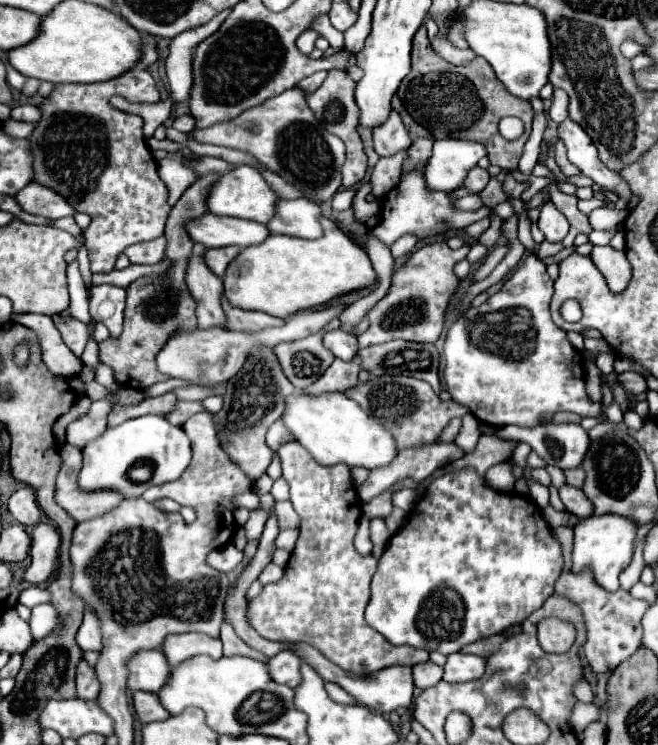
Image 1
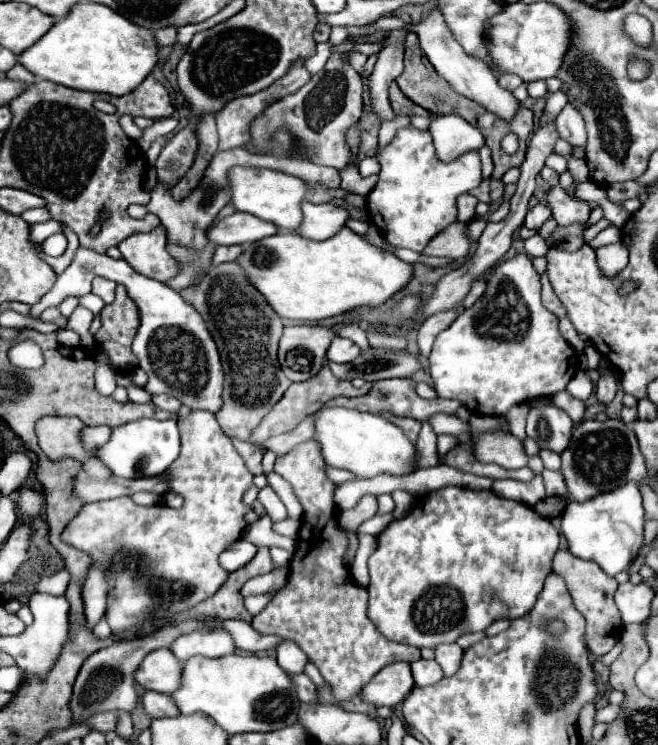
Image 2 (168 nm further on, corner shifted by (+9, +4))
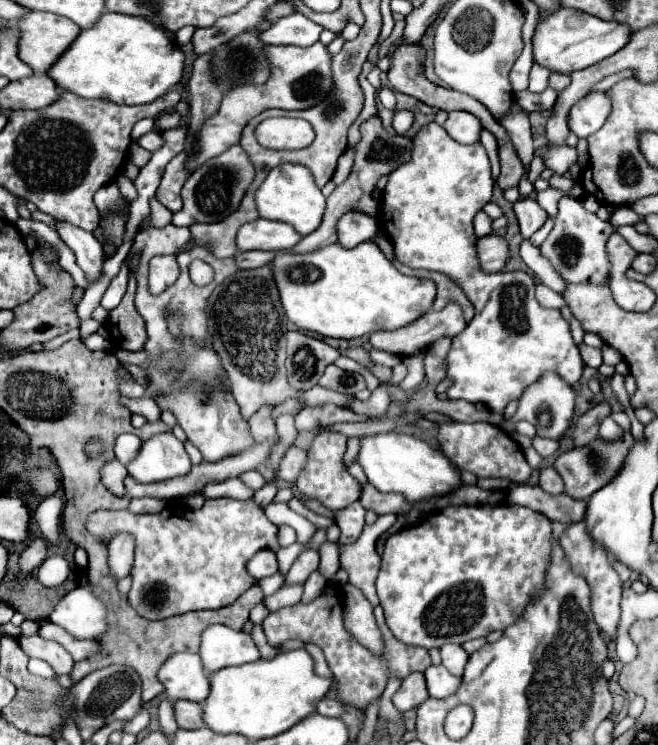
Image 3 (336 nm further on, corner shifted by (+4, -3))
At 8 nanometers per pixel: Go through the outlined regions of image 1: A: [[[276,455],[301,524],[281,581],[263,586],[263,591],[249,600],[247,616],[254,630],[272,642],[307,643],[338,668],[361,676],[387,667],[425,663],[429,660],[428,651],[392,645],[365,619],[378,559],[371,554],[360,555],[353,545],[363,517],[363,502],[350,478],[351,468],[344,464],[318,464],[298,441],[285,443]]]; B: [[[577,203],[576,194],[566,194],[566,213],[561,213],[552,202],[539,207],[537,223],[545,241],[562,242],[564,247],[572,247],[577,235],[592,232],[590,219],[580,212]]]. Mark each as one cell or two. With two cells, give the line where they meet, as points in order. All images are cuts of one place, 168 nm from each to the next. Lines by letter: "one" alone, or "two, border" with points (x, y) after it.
A: one
B: two, border (563, 213), (569, 227), (562, 241)

